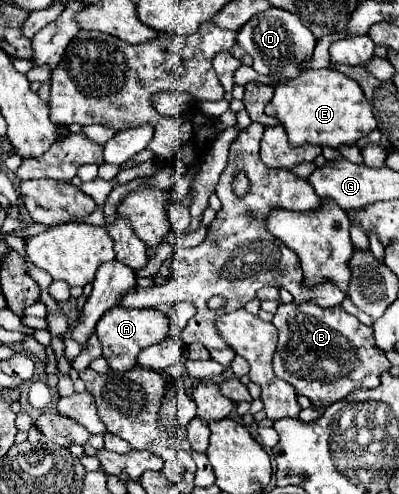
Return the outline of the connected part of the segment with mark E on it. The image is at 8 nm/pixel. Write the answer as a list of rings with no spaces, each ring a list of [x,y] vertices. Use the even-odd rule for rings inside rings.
[[[309,69],[293,81],[279,83],[265,113],[279,119],[289,143],[295,147],[311,143],[337,149],[341,145],[353,145],[357,139],[377,129],[373,107],[365,99],[359,83],[335,69]]]

